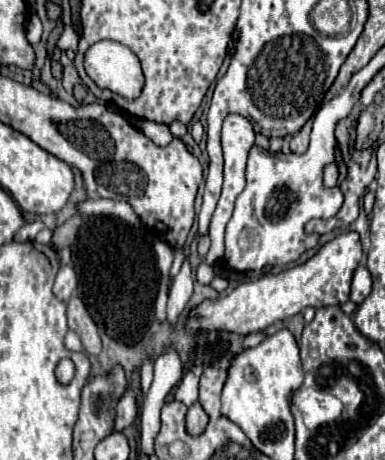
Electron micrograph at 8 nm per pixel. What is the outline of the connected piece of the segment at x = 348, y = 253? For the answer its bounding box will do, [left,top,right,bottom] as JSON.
[189,230,363,334]

